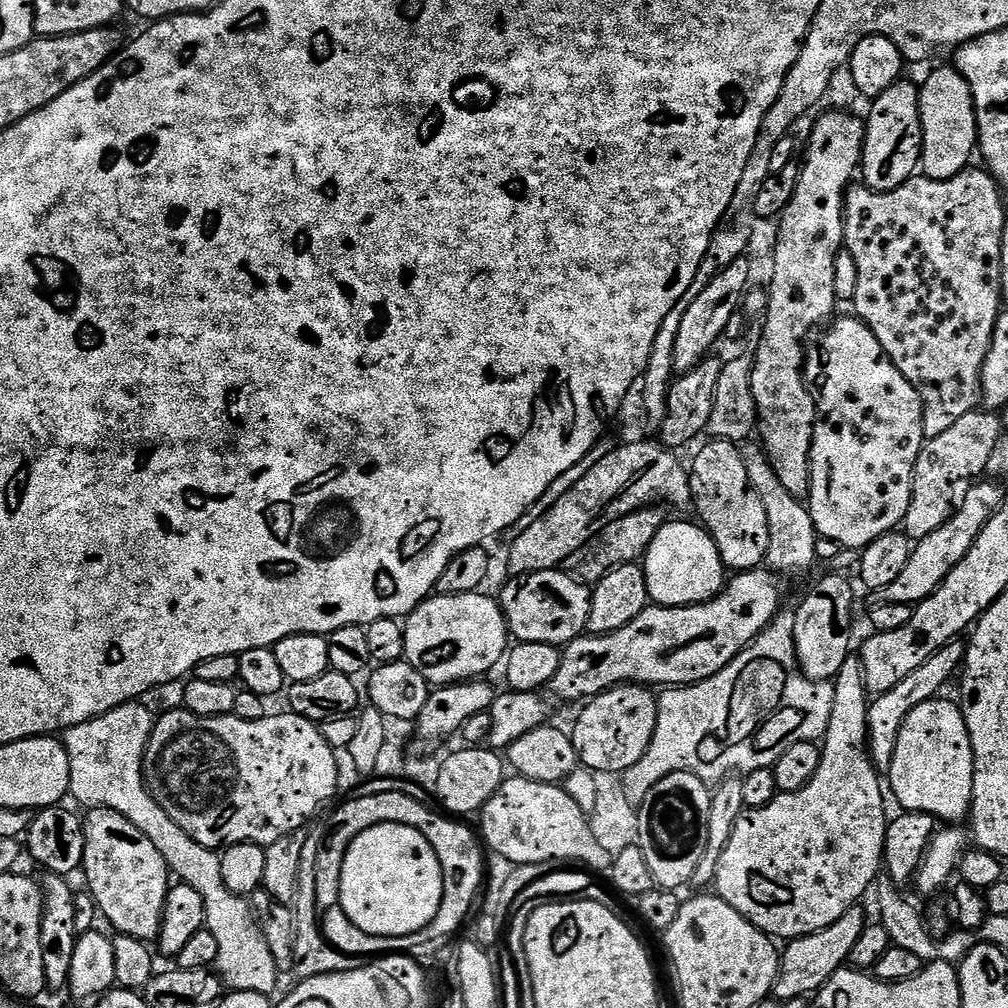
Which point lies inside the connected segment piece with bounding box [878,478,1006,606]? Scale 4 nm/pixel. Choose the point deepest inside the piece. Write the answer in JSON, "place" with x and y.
{"place":[933,557]}

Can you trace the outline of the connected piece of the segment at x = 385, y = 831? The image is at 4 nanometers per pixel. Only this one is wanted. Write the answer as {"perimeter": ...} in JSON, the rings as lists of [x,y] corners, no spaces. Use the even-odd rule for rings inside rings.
{"perimeter":[[[379,824],[358,834],[342,862],[338,907],[371,936],[406,938],[421,932],[438,914],[443,897],[442,870],[430,842],[405,824]]]}

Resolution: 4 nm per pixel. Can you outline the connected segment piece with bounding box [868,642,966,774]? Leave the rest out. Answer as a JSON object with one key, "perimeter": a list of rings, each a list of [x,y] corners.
{"perimeter":[[[960,642],[947,644],[942,650],[938,650],[918,670],[906,674],[894,690],[886,690],[879,693],[868,706],[868,753],[872,756],[872,765],[876,771],[886,774],[892,765],[894,758],[894,746],[898,746],[898,730],[902,730],[902,722],[906,722],[906,714],[914,710],[914,706],[922,706],[922,702],[935,700],[940,692],[961,671],[964,662],[965,645]]]}

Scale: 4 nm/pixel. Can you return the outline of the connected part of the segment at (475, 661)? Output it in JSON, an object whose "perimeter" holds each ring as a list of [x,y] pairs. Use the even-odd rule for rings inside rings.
{"perimeter":[[[476,592],[442,596],[433,594],[412,612],[409,612],[403,621],[404,626],[404,659],[418,674],[428,679],[429,685],[443,686],[458,684],[487,677],[492,667],[499,665],[509,651],[510,633],[508,623],[504,621],[504,611],[499,603],[490,597],[483,597]]]}

